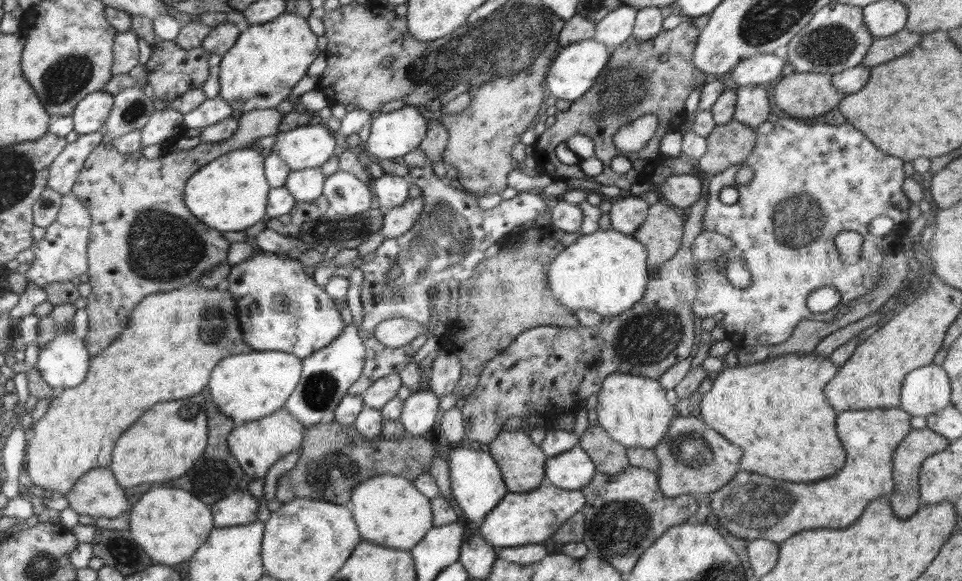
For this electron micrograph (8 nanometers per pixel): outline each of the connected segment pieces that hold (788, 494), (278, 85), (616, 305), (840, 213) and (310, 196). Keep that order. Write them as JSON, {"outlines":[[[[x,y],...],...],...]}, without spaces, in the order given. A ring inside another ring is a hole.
{"outlines":[[[[900,407],[848,410],[838,416],[836,432],[846,450],[846,466],[826,484],[780,482],[768,476],[738,472],[724,488],[711,497],[711,510],[730,534],[748,541],[772,540],[776,544],[800,530],[844,528],[860,518],[864,508],[878,496],[894,490],[893,454],[902,439],[913,429],[911,414]]],[[[284,12],[270,22],[242,27],[234,46],[222,56],[218,97],[242,114],[276,108],[286,96],[290,96],[292,86],[306,76],[306,70],[316,56],[316,36],[310,32],[303,16]]],[[[598,229],[592,234],[581,235],[577,241],[565,247],[551,262],[548,273],[548,284],[554,298],[568,310],[574,312],[583,308],[604,316],[616,316],[630,310],[643,298],[650,280],[647,267],[646,247],[633,235],[624,234],[614,229]]],[[[778,118],[774,129],[768,134],[759,134],[750,156],[739,165],[729,166],[726,170],[709,176],[707,207],[704,211],[703,230],[716,231],[727,236],[733,247],[710,260],[695,263],[696,284],[698,289],[691,309],[696,317],[702,319],[723,312],[725,336],[736,346],[768,346],[780,344],[790,338],[800,320],[819,321],[820,324],[830,322],[841,306],[851,300],[870,292],[881,277],[880,269],[885,254],[892,244],[907,236],[909,229],[910,200],[902,191],[902,183],[906,178],[902,160],[890,154],[884,154],[870,140],[864,138],[850,124],[830,125],[806,124],[793,118]],[[744,165],[755,171],[753,181],[749,185],[736,183],[736,172]],[[724,186],[732,186],[739,192],[734,204],[724,204],[718,194]],[[876,217],[890,217],[894,221],[893,228],[883,236],[875,236],[868,232],[868,226]],[[845,230],[853,230],[862,235],[860,258],[844,268],[844,280],[838,280],[832,268],[832,252],[834,238]],[[726,260],[744,260],[751,266],[751,283],[748,288],[736,290],[726,278]],[[834,287],[841,294],[841,301],[832,312],[813,313],[808,310],[806,299],[817,288]]],[[[320,167],[291,171],[285,187],[298,202],[315,201],[323,194],[325,176]]]]}

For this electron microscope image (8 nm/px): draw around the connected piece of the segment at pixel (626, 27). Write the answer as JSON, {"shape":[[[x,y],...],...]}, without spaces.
{"shape":[[[626,4],[611,10],[596,23],[593,39],[612,48],[625,43],[633,34],[636,15],[637,9]]]}

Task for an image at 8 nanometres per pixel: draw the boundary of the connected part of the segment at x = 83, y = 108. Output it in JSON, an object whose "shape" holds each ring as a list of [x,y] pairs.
{"shape":[[[96,92],[88,95],[76,106],[73,118],[73,130],[78,135],[95,133],[104,127],[112,111],[112,94]]]}

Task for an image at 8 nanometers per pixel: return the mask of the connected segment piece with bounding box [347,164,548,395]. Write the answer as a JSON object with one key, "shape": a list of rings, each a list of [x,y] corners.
{"shape":[[[431,164],[411,167],[405,179],[416,184],[424,197],[423,211],[410,231],[398,238],[386,238],[374,251],[376,255],[370,262],[359,268],[364,275],[361,302],[363,320],[357,327],[365,346],[365,366],[359,379],[348,389],[347,394],[361,395],[373,382],[392,373],[399,373],[419,348],[424,346],[429,333],[417,336],[418,344],[405,344],[398,348],[384,346],[375,336],[376,326],[383,320],[404,317],[427,326],[430,319],[429,296],[432,286],[439,282],[467,281],[473,270],[485,259],[485,252],[504,235],[521,225],[543,218],[548,202],[540,192],[520,191],[512,199],[503,200],[492,210],[482,210],[477,203],[477,195],[460,190],[434,173]]]}

